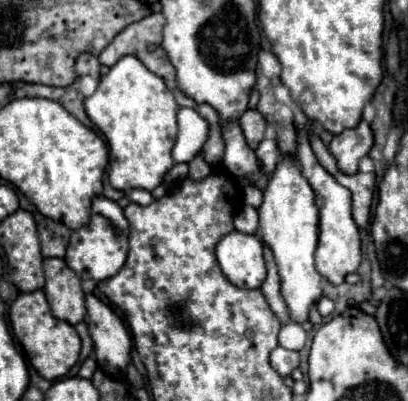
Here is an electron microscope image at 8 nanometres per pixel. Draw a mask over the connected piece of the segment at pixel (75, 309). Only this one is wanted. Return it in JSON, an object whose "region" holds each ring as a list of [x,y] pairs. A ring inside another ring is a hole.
{"region":[[[46,258],[44,276],[46,276],[44,294],[50,302],[52,316],[72,326],[82,322],[86,316],[86,306],[80,278],[76,276],[76,272],[72,272],[60,258]]]}

